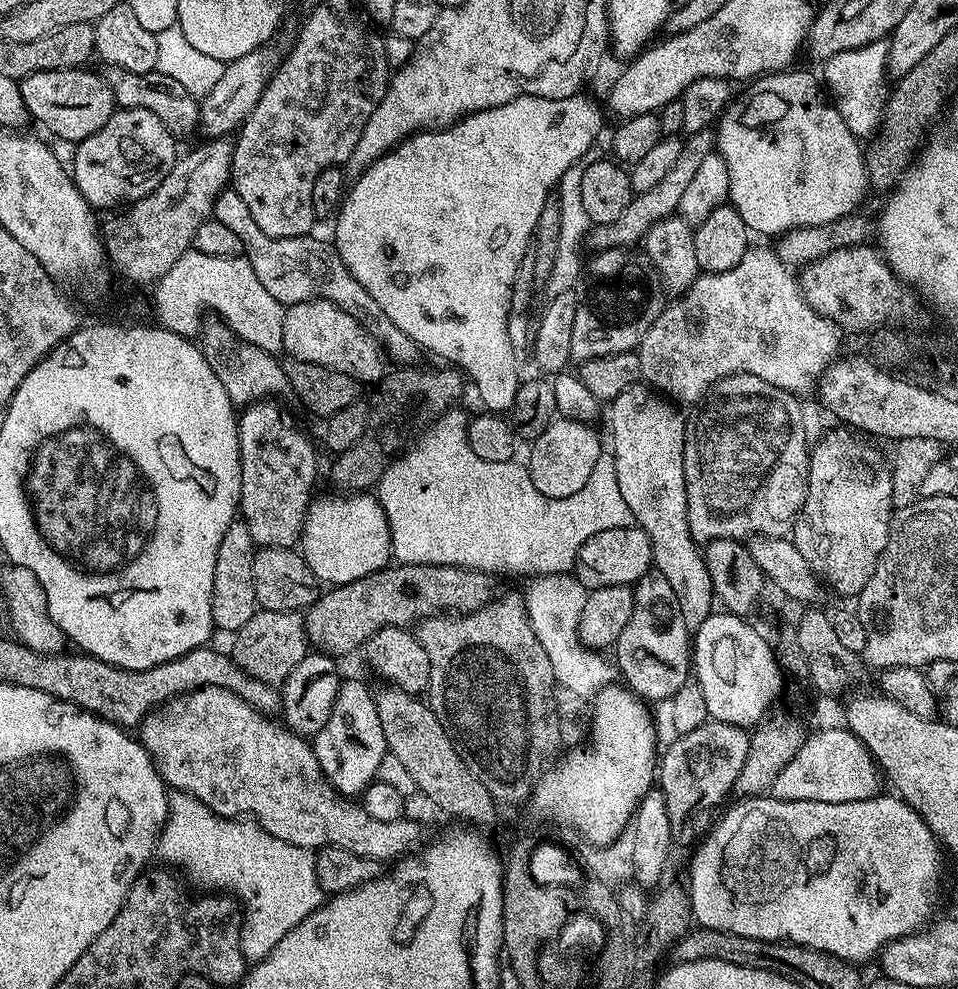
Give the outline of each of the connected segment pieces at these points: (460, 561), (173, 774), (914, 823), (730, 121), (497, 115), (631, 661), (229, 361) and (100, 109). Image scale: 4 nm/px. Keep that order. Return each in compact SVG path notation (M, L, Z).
M451 407L447 412L443 412L433 419L430 424L432 429L416 445L413 446L412 444L403 455L391 461L380 479L378 499L388 519L390 534L392 535L392 555L399 563L445 564L455 568L473 568L475 572L486 572L489 574L513 572L514 575L526 576L525 578L554 575L556 572L571 573L576 562L576 555L578 555L580 548L591 536L602 534L602 530L633 527L634 521L630 508L626 504L625 499L622 498L622 491L619 490L618 471L615 469L615 458L612 454L600 455L594 465L593 473L590 474L589 481L573 497L562 498L561 500L544 497L534 488L527 467L523 463L509 462L499 464L498 462L486 462L482 458L478 458L478 454L474 454L474 450L470 450L470 442L468 441L468 421L470 416L469 413L459 412L459 410L459 407Z
M199 688L188 693L187 696L178 696L175 700L169 700L161 704L158 710L152 712L140 723L138 739L145 750L152 755L152 760L156 763L156 769L160 771L160 777L164 779L164 783L169 789L185 792L194 798L198 798L198 802L202 802L210 810L217 812L219 816L251 818L255 823L261 824L270 834L274 834L274 838L282 838L282 842L286 842L290 846L302 846L313 850L341 848L342 850L350 850L350 854L362 854L366 858L381 862L395 862L409 855L415 849L412 847L420 840L420 828L411 818L395 820L394 822L378 822L378 818L370 818L370 814L366 814L363 803L342 796L332 789L332 783L324 777L318 766L315 750L305 737L296 735L295 732L281 726L279 723L277 723L278 725L271 724L268 720L271 719L266 718L265 713L258 711L254 706L250 706L242 697L234 695L230 690L225 688Z
M768 794L741 799L741 804L734 805L713 826L712 833L697 846L696 853L692 856L686 891L692 903L693 921L699 927L738 934L742 938L797 944L803 948L812 948L815 952L828 952L855 966L864 966L867 960L875 961L883 952L884 945L920 931L933 919L932 899L940 888L940 852L942 853L936 835L928 829L923 818L899 796L884 795L877 794L862 802L790 802L775 799Z
M781 70L771 74L765 74L759 78L753 79L747 85L748 88L740 97L738 95L728 104L715 125L716 143L715 151L726 162L726 170L730 170L730 190L728 191L728 200L732 207L742 214L742 222L753 233L761 232L764 236L779 238L784 233L795 228L805 228L806 226L822 226L826 222L841 220L843 216L851 216L857 211L856 208L864 200L864 195L870 192L868 168L865 164L865 153L862 151L861 141L842 122L842 114L836 109L835 103L824 101L825 93L822 91L822 84L819 79L816 80L808 72L792 72L793 70Z
M584 94L567 96L551 100L541 96L519 96L505 104L487 108L481 112L473 112L471 116L463 116L456 121L454 126L437 128L427 132L417 132L408 137L406 142L401 142L391 148L382 158L378 158L373 167L360 177L347 189L344 202L339 212L334 217L336 224L336 252L344 258L350 274L362 282L366 294L382 306L382 314L402 330L416 343L417 349L433 352L441 356L441 361L460 369L480 395L480 400L485 404L487 411L492 414L504 414L509 411L518 394L522 383L522 375L516 369L516 352L512 349L512 336L508 333L508 320L512 311L512 287L514 278L518 274L518 266L522 262L522 254L533 243L536 234L538 214L542 214L542 206L553 195L554 189L559 185L562 174L570 170L570 166L580 161L582 154L590 150L604 128L605 113L592 100L587 100Z
M648 571L634 585L633 616L614 645L614 664L619 675L624 675L623 683L645 702L670 701L683 684L689 681L694 668L693 647L673 587L660 572Z
M209 319L201 329L201 338L201 352L235 407L244 408L259 400L274 398L278 394L287 395L291 391L283 363L271 352L236 340L231 328L223 320Z
M87 67L46 70L30 74L19 81L22 100L27 113L36 118L48 132L60 140L79 142L90 138L117 111L118 105L110 86L102 79L101 73L87 72Z

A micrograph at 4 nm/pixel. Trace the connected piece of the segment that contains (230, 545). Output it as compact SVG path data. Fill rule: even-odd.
M233 519L232 524L226 526L226 534L222 534L222 542L218 542L218 558L214 558L214 590L210 606L213 629L220 631L221 628L228 634L234 634L239 628L246 626L246 622L250 622L250 618L254 618L254 614L258 611L254 594L254 558L257 551L254 538L250 538L250 530L244 524L243 519Z

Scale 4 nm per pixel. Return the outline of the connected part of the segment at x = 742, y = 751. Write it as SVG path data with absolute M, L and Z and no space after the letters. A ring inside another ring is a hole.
M708 720L696 730L675 737L658 760L658 788L666 798L666 810L673 821L680 822L695 808L712 808L720 804L736 785L738 773L749 753L749 733L730 723Z

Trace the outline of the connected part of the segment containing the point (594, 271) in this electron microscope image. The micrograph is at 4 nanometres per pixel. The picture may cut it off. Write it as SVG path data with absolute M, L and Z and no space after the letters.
M606 248L595 253L593 260L585 263L582 283L578 288L578 303L574 314L574 331L570 338L572 360L583 362L610 354L622 354L639 349L642 338L666 307L666 289L660 282L656 267L648 261L643 251L632 248Z

